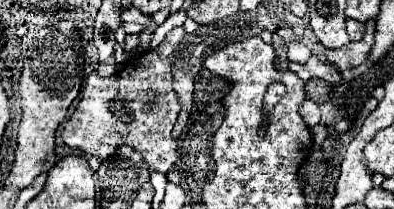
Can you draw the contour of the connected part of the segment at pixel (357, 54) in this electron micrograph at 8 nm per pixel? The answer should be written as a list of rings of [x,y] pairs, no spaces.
[[[375,20],[367,22],[367,32],[363,36],[361,42],[349,42],[343,48],[335,48],[335,50],[325,50],[325,60],[335,66],[339,72],[345,72],[349,68],[355,68],[359,64],[363,64],[371,52],[373,46],[373,30],[375,28]]]

